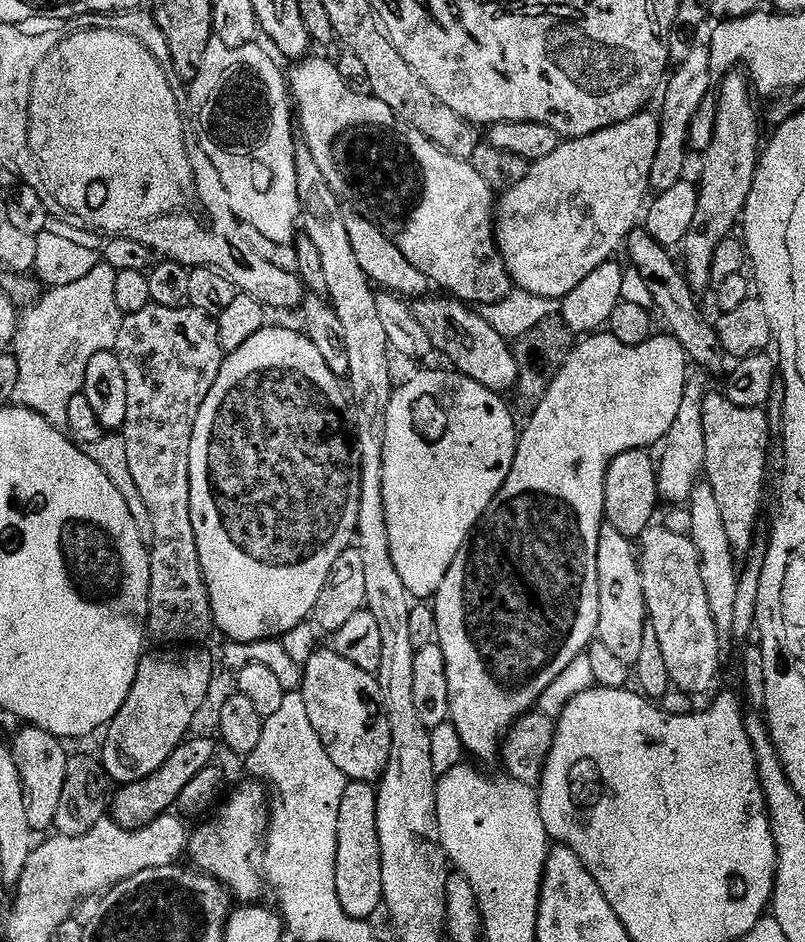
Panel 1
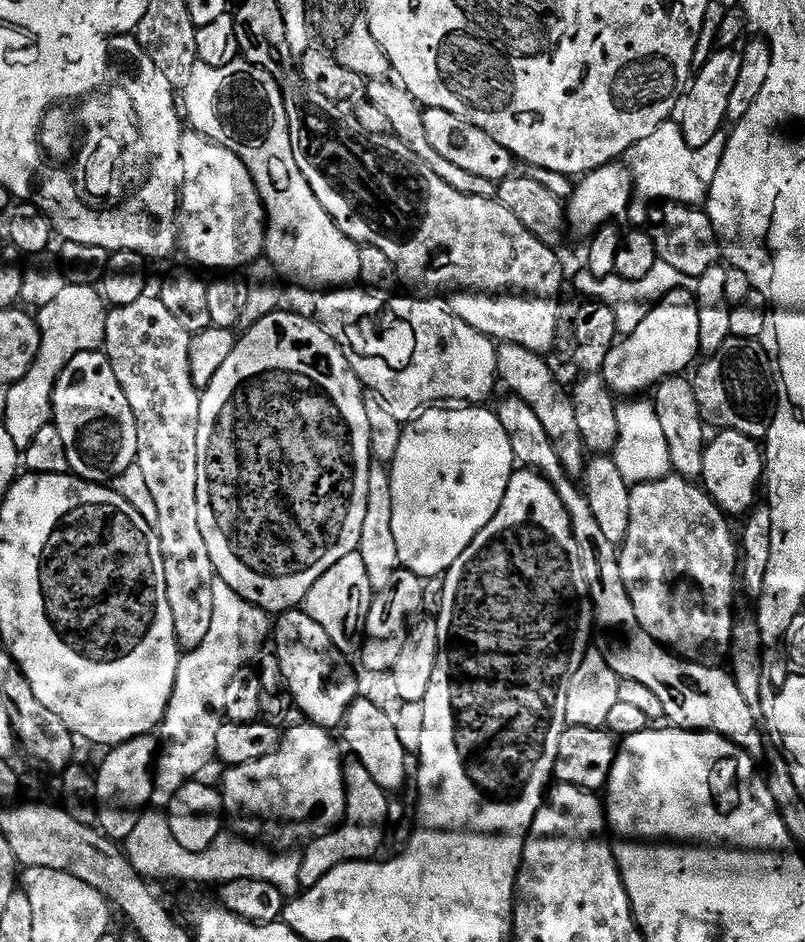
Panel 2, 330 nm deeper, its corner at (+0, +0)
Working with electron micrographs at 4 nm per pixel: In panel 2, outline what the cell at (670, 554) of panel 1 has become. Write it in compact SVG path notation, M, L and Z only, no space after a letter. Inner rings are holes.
M668 475L661 480L638 484L632 488L630 494L630 530L626 530L626 538L620 553L620 569L622 570L622 582L630 594L630 602L634 602L634 614L646 630L659 644L667 646L671 651L681 655L685 660L697 662L720 662L720 659L729 655L732 647L732 595L738 592L738 540L734 535L734 528L730 525L729 517L716 505L716 501L704 491L699 483L687 480L684 476Z

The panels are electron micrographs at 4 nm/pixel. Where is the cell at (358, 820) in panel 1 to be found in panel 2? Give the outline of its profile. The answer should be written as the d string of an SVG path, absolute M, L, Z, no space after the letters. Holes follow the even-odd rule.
M355 758L349 759L344 766L344 789L348 795L348 808L344 811L342 823L324 836L318 836L303 849L300 856L301 889L318 886L334 866L342 866L355 860L370 860L384 844L384 827L388 824L389 793L385 792L378 782L374 782L374 774L362 766Z

